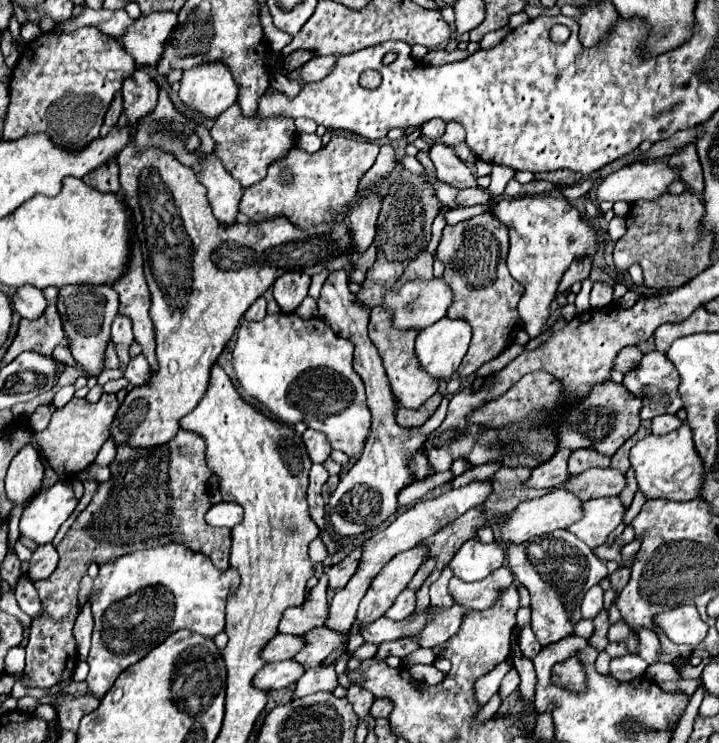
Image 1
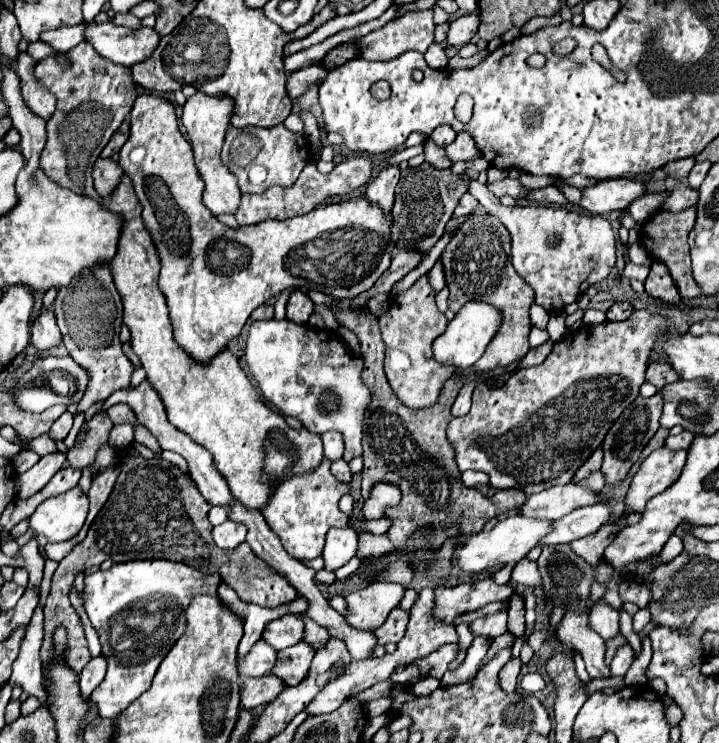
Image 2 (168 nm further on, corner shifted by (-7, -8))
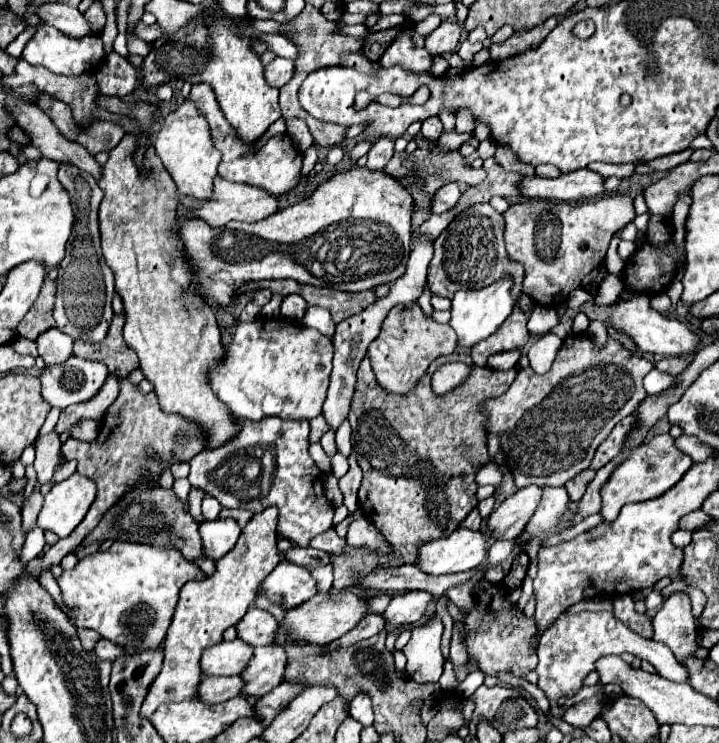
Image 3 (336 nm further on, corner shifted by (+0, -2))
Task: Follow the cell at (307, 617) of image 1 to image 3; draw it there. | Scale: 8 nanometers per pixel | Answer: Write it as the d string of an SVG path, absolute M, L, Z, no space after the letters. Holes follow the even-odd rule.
M249 608L243 620L237 624L239 638L251 646L267 646L273 644L279 632L279 624L267 610Z

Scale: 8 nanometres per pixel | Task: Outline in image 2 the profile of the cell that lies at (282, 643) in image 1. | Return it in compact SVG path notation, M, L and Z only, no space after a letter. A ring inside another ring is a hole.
M258 640L252 650L238 658L238 672L244 676L266 676L276 664L276 650L264 640Z

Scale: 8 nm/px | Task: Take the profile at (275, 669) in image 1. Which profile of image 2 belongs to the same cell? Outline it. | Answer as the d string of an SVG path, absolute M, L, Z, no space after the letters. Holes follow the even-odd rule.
M272 674L244 680L240 688L240 704L242 708L252 710L256 706L272 702L282 690L284 690L284 684L280 684L280 680L276 680L276 676Z

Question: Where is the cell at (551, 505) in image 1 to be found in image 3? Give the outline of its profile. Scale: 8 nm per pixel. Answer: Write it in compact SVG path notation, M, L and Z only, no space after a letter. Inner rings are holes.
M457 528L453 534L427 542L419 548L419 568L427 574L453 574L479 566L491 544L495 544L493 530Z

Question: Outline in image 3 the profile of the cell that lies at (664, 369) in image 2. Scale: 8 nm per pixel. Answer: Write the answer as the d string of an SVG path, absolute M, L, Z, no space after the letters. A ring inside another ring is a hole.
M679 356L679 358L663 358L663 360L659 360L659 362L655 362L655 368L659 370L659 372L667 372L667 374L679 374L679 372L683 372L685 370L685 366L689 364L693 360L693 356Z

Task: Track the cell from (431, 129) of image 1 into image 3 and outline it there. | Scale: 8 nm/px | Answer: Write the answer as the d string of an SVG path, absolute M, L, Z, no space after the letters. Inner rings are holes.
M433 116L433 118L423 122L423 128L421 128L421 136L423 138L437 140L441 134L443 134L443 124L441 124L441 120L437 116Z

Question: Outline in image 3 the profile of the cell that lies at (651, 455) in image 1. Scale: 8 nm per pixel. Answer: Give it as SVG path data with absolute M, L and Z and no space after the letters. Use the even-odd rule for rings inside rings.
M661 434L649 442L643 442L629 454L629 458L623 464L617 466L617 470L611 474L609 482L601 490L603 518L613 522L625 504L643 502L643 500L661 496L663 492L667 492L671 486L675 486L681 480L681 476L691 468L691 464L693 464L693 460L675 448L673 438L669 434Z

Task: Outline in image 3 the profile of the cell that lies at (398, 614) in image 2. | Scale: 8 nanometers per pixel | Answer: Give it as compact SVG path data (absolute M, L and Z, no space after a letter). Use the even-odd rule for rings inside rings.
M369 614L369 616L363 618L361 624L355 626L351 632L347 632L345 636L337 638L335 642L331 642L329 650L341 648L341 646L353 646L353 644L357 644L357 642L361 642L361 640L367 640L367 638L383 632L383 630L385 630L385 618L383 618L383 614Z

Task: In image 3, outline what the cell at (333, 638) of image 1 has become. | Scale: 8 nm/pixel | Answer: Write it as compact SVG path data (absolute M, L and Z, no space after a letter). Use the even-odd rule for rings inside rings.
M279 644L255 648L255 656L249 666L243 670L241 678L245 680L243 694L261 698L283 682L285 676L285 650Z

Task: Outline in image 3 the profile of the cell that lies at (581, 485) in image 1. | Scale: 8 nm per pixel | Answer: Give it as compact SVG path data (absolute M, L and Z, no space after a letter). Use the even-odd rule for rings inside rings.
M527 486L509 496L487 520L487 526L495 530L499 540L509 540L521 534L529 518L535 514L541 502L541 488Z

